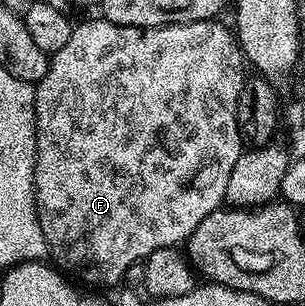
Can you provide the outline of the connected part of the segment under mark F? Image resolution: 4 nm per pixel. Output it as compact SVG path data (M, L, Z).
M96 16L92 22L83 22L80 26L78 23L72 29L65 48L50 55L47 72L35 86L35 210L39 213L41 232L47 241L50 257L55 257L54 265L68 275L76 274L80 283L88 282L91 288L119 286L130 265L143 262L157 252L157 248L178 247L186 243L197 224L201 224L209 212L224 205L233 164L237 164L245 149L245 139L239 132L237 120L237 100L245 81L245 59L232 27L222 26L221 23L219 20L208 20L182 22L176 26L122 26Z

